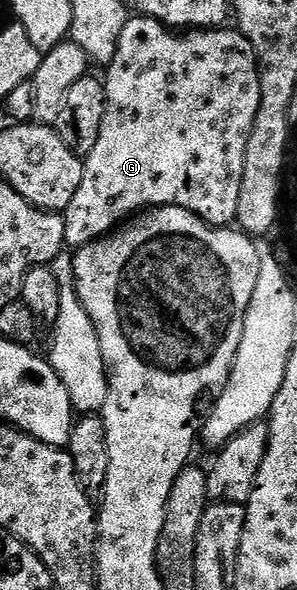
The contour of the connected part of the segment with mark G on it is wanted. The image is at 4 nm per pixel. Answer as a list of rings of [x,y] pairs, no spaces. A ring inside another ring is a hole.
[[[129,16],[126,27],[122,27],[122,39],[118,39],[118,51],[114,51],[114,59],[106,66],[108,77],[103,78],[106,91],[106,115],[102,119],[102,131],[98,131],[98,143],[83,158],[84,174],[82,184],[74,199],[70,199],[70,207],[63,211],[66,227],[65,246],[73,250],[82,249],[91,241],[113,232],[121,223],[127,222],[133,215],[162,205],[177,205],[189,209],[208,225],[228,227],[238,215],[238,195],[242,191],[242,171],[246,167],[246,143],[250,139],[250,131],[254,127],[254,119],[258,115],[258,107],[262,99],[260,86],[260,63],[254,55],[254,47],[241,35],[235,27],[221,27],[203,31],[176,32],[153,17]]]

